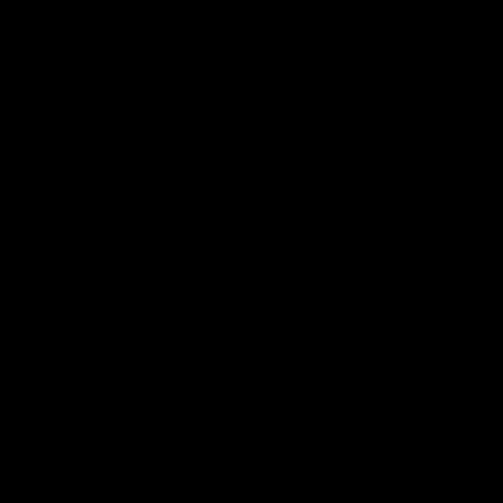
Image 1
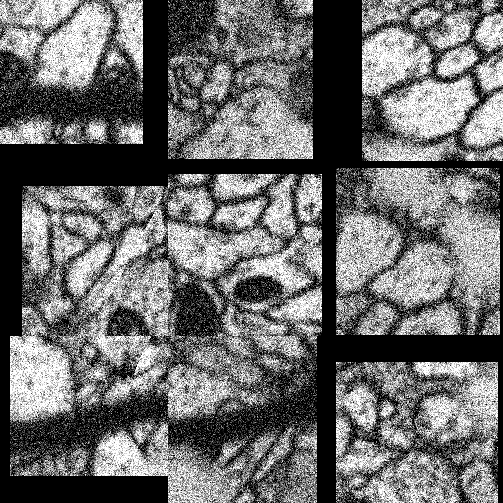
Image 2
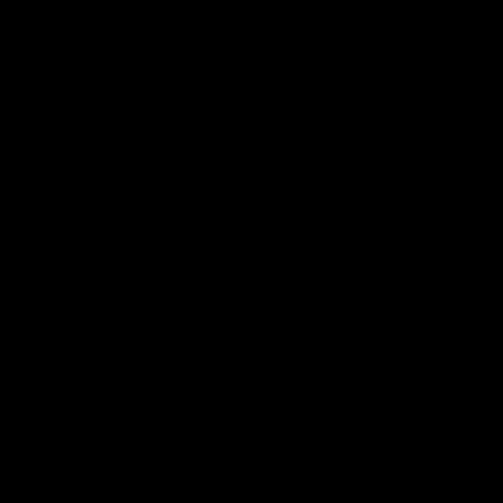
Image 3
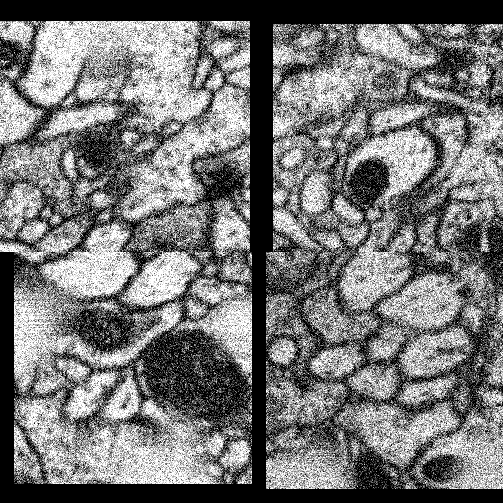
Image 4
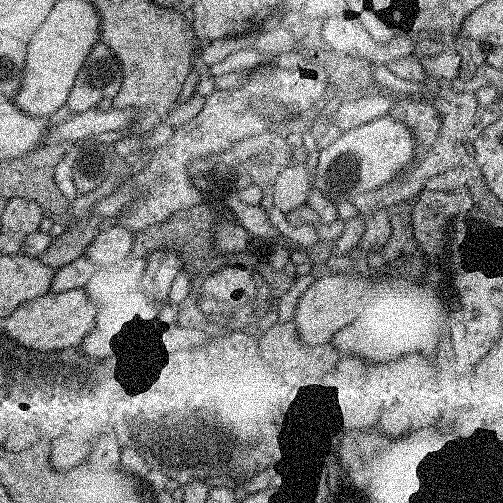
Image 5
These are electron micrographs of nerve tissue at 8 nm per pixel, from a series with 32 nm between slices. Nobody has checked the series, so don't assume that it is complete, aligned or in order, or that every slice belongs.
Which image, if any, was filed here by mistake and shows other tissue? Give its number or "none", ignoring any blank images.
none

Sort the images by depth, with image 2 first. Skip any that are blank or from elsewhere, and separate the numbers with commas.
2, 4, 5

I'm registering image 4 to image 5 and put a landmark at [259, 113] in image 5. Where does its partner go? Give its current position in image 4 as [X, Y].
[290, 114]

